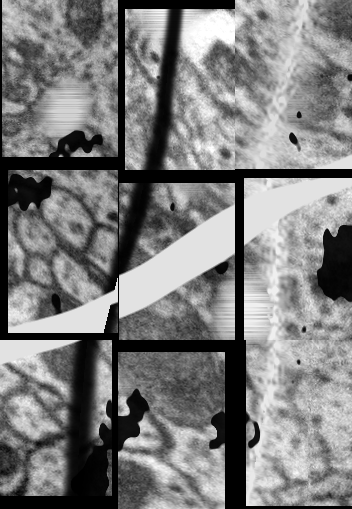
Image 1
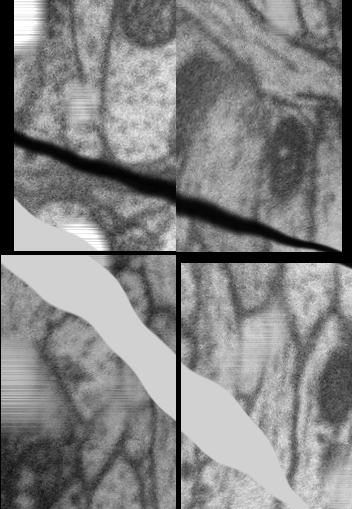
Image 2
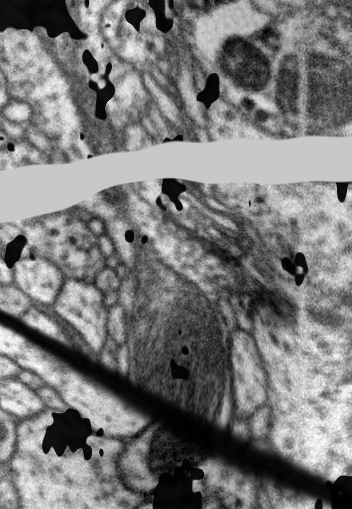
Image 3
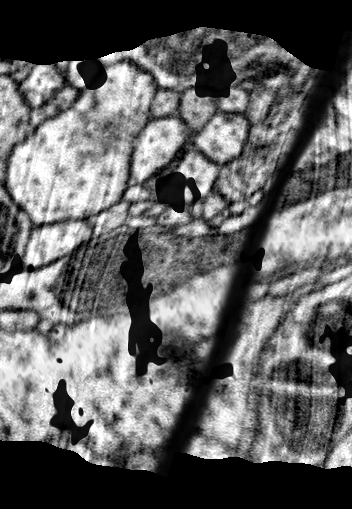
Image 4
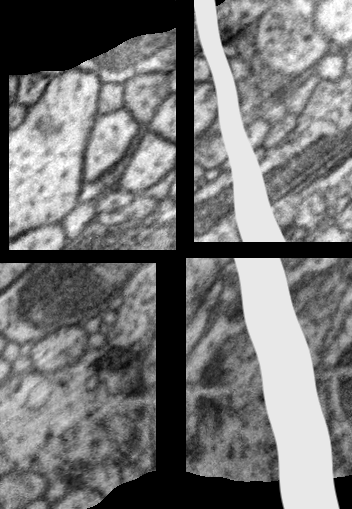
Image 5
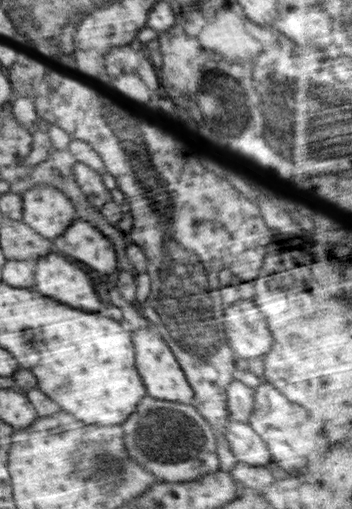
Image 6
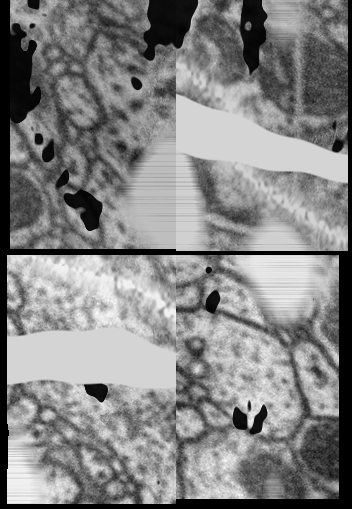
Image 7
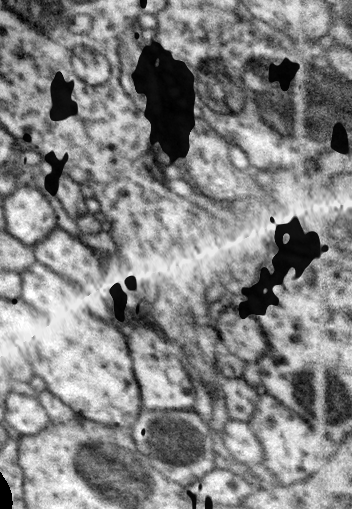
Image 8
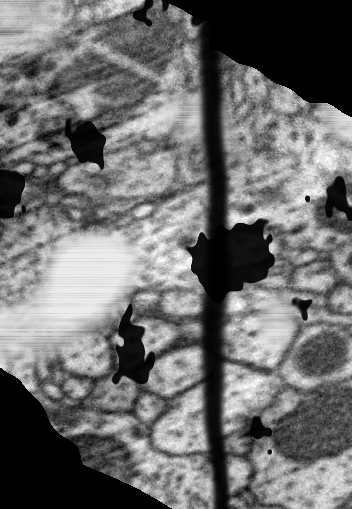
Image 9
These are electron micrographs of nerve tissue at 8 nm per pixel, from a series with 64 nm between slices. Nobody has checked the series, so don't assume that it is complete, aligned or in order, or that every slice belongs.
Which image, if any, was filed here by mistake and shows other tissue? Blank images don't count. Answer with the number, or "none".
2

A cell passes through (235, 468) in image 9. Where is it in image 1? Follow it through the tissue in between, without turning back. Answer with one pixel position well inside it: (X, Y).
(31, 419)

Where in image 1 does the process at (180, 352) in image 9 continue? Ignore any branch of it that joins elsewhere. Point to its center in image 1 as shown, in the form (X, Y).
(73, 277)

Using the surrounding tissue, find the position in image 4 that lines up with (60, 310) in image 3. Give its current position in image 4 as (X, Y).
(185, 159)

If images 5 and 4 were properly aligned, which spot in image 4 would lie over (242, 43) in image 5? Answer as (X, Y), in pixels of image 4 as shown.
(273, 84)

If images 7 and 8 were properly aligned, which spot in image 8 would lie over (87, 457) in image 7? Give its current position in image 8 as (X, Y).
(63, 192)

